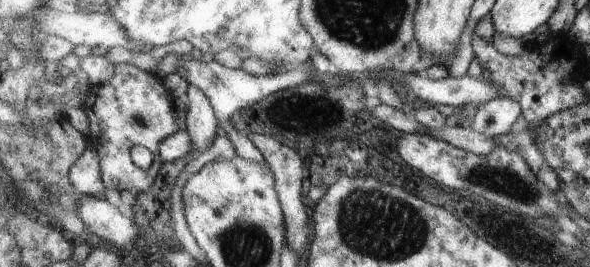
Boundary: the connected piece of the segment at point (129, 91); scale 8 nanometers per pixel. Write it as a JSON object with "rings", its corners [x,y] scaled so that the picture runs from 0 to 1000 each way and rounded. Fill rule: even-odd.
{"rings":[[[220,236],[197,243],[197,288],[186,318],[163,318],[149,337],[142,416],[151,457],[146,491],[156,513],[171,603],[176,693],[183,708],[244,723],[254,715],[275,640],[271,536],[307,483],[302,468],[302,382],[278,326],[273,288],[241,266]],[[242,543],[259,577],[251,633],[227,622],[224,551]]]}

